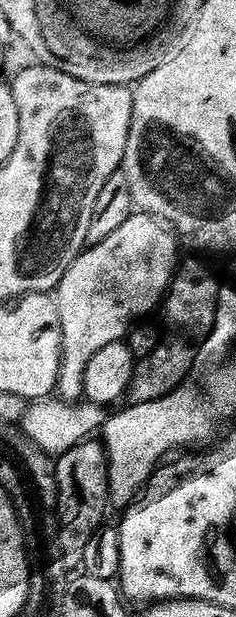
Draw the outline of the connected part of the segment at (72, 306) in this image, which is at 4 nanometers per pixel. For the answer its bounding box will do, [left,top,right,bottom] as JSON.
[55,213,179,401]

